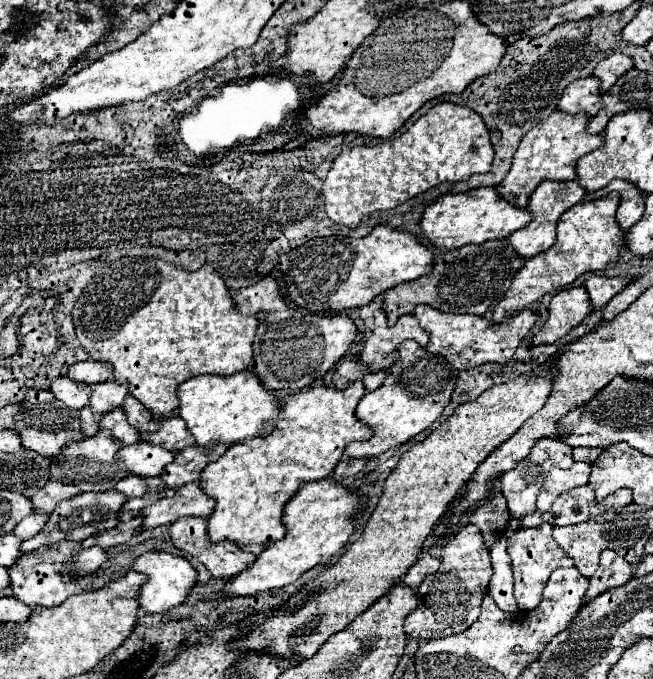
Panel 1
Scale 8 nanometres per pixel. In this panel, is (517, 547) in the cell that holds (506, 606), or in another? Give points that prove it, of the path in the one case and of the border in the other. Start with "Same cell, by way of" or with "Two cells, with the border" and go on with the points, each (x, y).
Two cells, with the border (505, 536), (507, 552), (511, 557), (512, 577), (514, 582), (514, 595), (518, 607), (520, 608), (520, 611)

